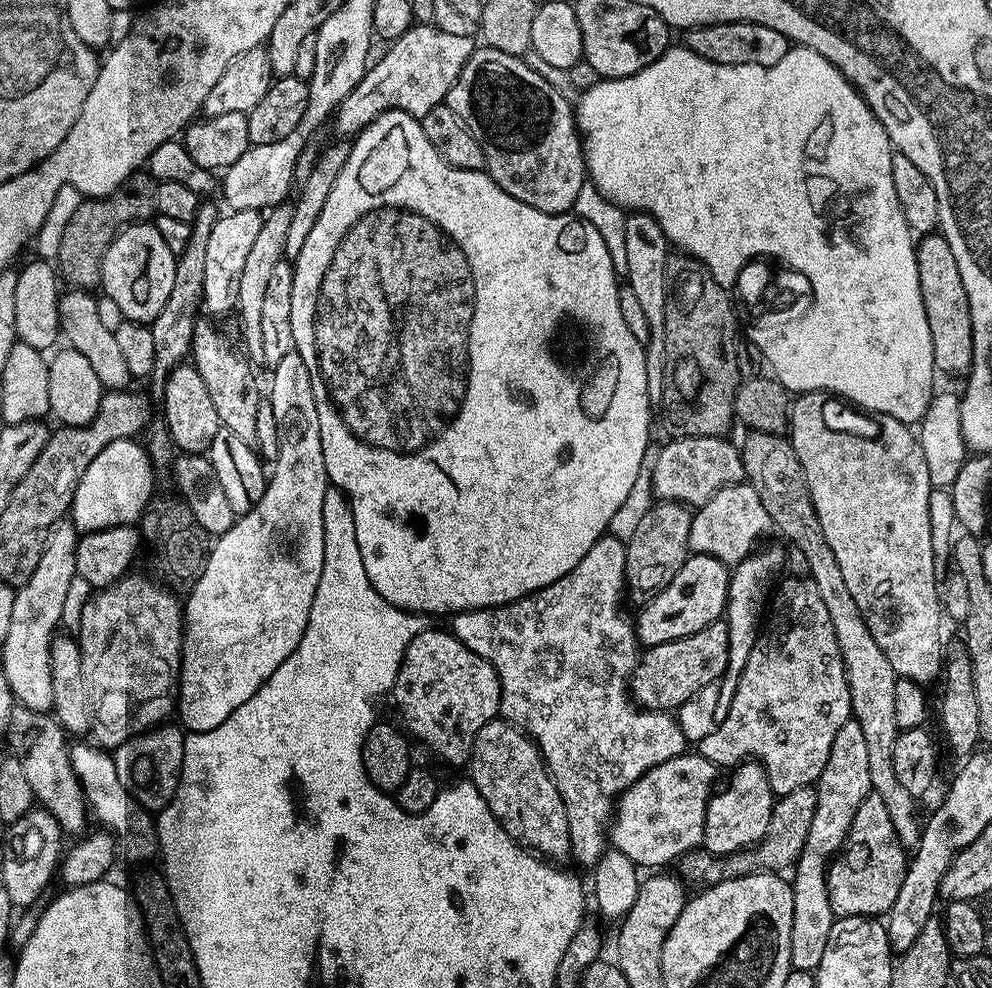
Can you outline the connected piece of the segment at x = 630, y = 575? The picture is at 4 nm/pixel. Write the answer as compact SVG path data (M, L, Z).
M676 500L653 503L652 508L646 511L637 533L626 544L624 582L629 597L632 595L639 602L653 600L668 585L670 578L682 570L690 555L688 539L693 515L689 505L680 504Z

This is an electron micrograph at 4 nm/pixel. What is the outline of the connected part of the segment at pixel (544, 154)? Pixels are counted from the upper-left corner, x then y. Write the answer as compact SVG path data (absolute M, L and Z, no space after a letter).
M480 46L462 66L446 97L448 108L482 146L488 177L510 198L555 216L575 209L578 190L586 182L574 108L562 92L534 74L521 57Z

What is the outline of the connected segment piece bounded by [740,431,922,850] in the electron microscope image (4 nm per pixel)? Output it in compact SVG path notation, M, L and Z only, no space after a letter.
M751 431L746 446L740 450L740 457L744 463L747 483L753 484L758 490L762 506L766 506L766 514L772 519L773 525L777 529L780 527L781 534L792 540L788 542L802 550L810 562L810 579L814 586L818 586L818 594L822 594L822 602L826 602L826 611L830 614L830 623L834 625L838 650L844 663L844 678L848 682L852 699L852 716L858 726L862 726L862 734L866 737L872 791L880 795L882 802L886 802L886 811L890 814L890 822L894 822L894 830L901 844L905 849L915 849L920 843L922 827L922 816L916 813L918 800L910 794L910 790L906 790L906 786L902 786L892 761L896 739L902 730L898 718L894 716L894 686L898 679L894 666L890 666L886 654L882 654L878 642L874 642L874 634L870 634L870 626L866 626L862 610L858 610L842 578L838 558L834 558L834 550L830 550L826 542L818 514L808 497L802 466L794 454L791 439L780 434Z

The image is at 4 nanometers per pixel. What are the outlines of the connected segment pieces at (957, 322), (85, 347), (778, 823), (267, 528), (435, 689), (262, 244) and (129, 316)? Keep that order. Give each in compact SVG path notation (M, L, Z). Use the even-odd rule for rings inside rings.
M924 234L919 237L916 244L916 261L918 262L918 280L922 286L922 306L926 306L926 322L930 322L930 342L934 346L934 366L937 373L948 376L967 377L972 370L972 359L974 358L974 330L970 322L970 302L966 298L966 286L962 286L962 274L958 270L958 261L954 259L954 254L950 254L950 242L942 234Z
M69 287L61 291L58 318L63 339L67 347L78 350L78 354L88 359L91 368L94 369L94 374L98 374L98 382L105 390L128 388L134 378L120 353L116 333L106 330L106 325L102 323L102 317L98 314L97 297L92 295L91 291L82 288Z
M815 787L790 790L790 794L779 797L773 803L770 826L759 844L755 844L744 852L736 852L733 856L725 856L723 859L703 850L690 851L685 856L681 856L678 861L679 875L689 885L707 886L717 884L719 880L733 880L739 876L749 876L751 872L779 873L784 870L780 868L791 869L802 854L802 846L806 846L806 834L810 834L810 822L814 822L814 812L817 806L818 794Z
M297 352L286 354L286 358L282 358L282 362L278 362L271 369L271 372L272 393L267 393L266 398L272 403L274 422L278 422L278 458L271 465L270 475L267 477L264 493L259 502L249 512L245 512L237 518L234 526L230 526L230 530L226 530L226 534L215 537L208 553L206 566L196 585L187 593L186 599L188 601L185 599L182 604L184 610L184 648L180 651L178 716L180 712L181 722L179 721L179 723L188 732L205 732L206 730L214 730L214 726L222 726L222 722L226 722L226 718L230 718L230 714L234 714L234 710L238 710L238 706L242 706L246 702L246 698L253 696L266 682L266 678L270 678L270 674L274 674L274 670L278 670L278 666L282 666L282 662L286 662L286 658L290 658L290 654L294 654L298 642L302 642L306 622L310 622L310 610L314 602L314 594L318 590L318 578L322 578L322 562L324 561L322 502L326 498L326 490L330 486L330 481L326 474L326 462L322 458L318 406L314 402L314 390L310 386L310 374L306 370L306 362L302 362L302 358Z
M428 626L409 642L390 696L396 699L396 708L404 715L413 737L416 735L446 763L467 765L478 730L497 719L500 679L486 658L474 654L451 631L439 632Z
M285 202L277 208L269 208L263 213L262 230L254 237L249 252L246 253L246 263L242 266L242 278L238 282L238 302L234 309L234 316L240 319L240 340L244 343L243 351L253 361L263 361L261 309L265 299L265 289L268 288L269 277L272 277L273 267L285 259L286 234L290 230L291 203Z
M152 222L130 224L106 246L99 287L103 295L114 298L125 320L150 322L166 306L166 298L170 298L177 259Z

